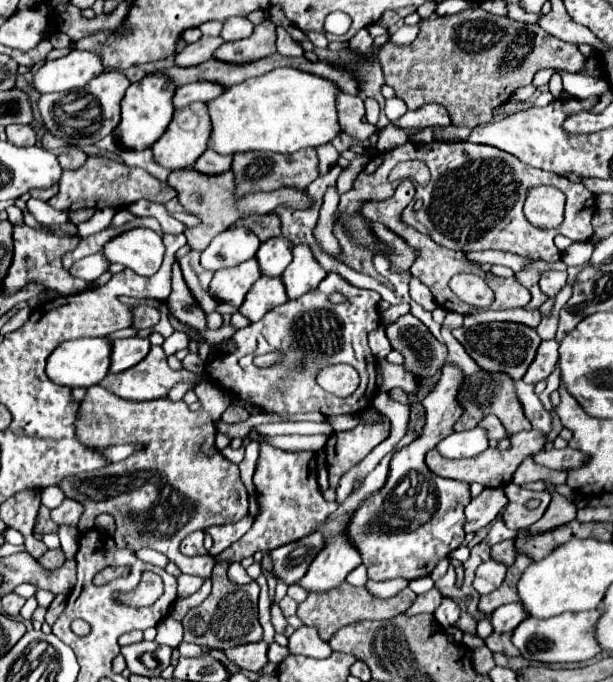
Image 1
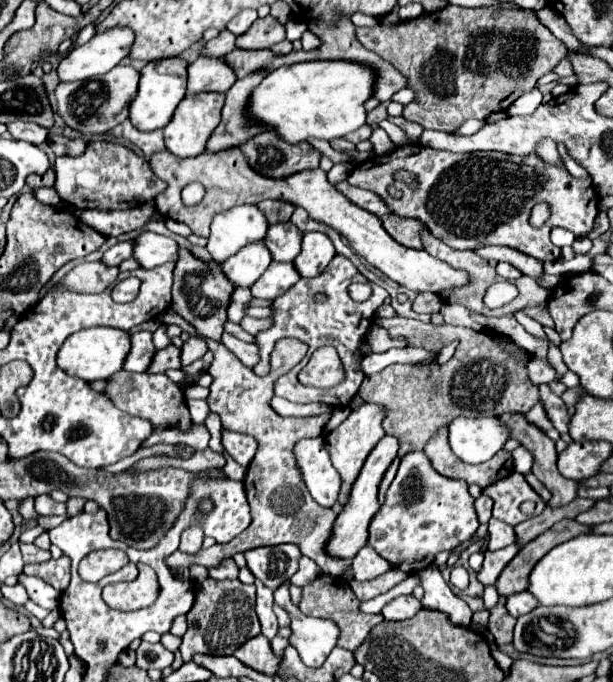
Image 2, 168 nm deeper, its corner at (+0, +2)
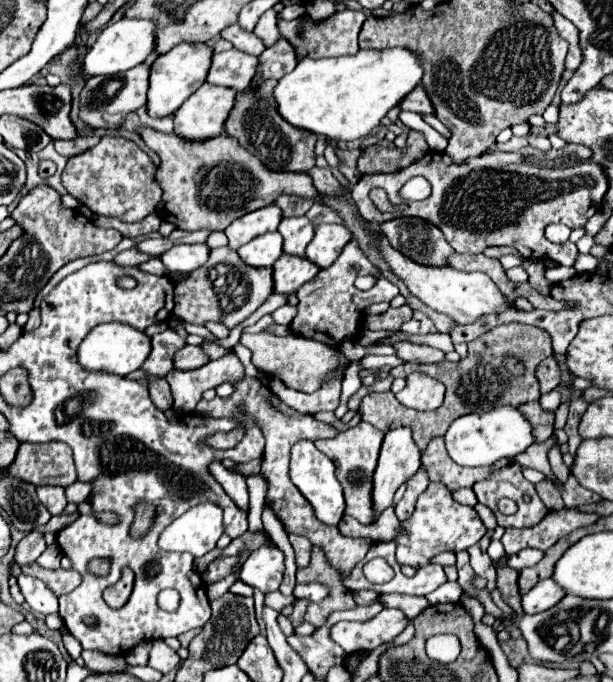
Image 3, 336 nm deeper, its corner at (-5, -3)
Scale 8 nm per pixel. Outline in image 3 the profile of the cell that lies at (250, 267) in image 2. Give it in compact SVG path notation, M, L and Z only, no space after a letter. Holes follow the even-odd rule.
M270 232L238 248L238 256L252 268L270 268L282 256L282 236Z

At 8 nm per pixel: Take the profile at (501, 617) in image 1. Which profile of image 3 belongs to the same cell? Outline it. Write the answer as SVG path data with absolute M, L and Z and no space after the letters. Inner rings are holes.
M548 578L522 596L522 608L524 608L524 614L538 614L556 606L562 598L564 598L564 592L554 584L552 578Z

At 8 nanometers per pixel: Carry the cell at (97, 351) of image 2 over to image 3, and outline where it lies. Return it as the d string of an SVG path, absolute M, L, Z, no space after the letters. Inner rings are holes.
M110 322L110 324L98 324L88 332L88 336L78 346L78 362L84 366L84 370L104 370L108 374L120 374L126 376L134 370L138 370L144 360L150 354L150 338L144 332L134 330L128 324Z

